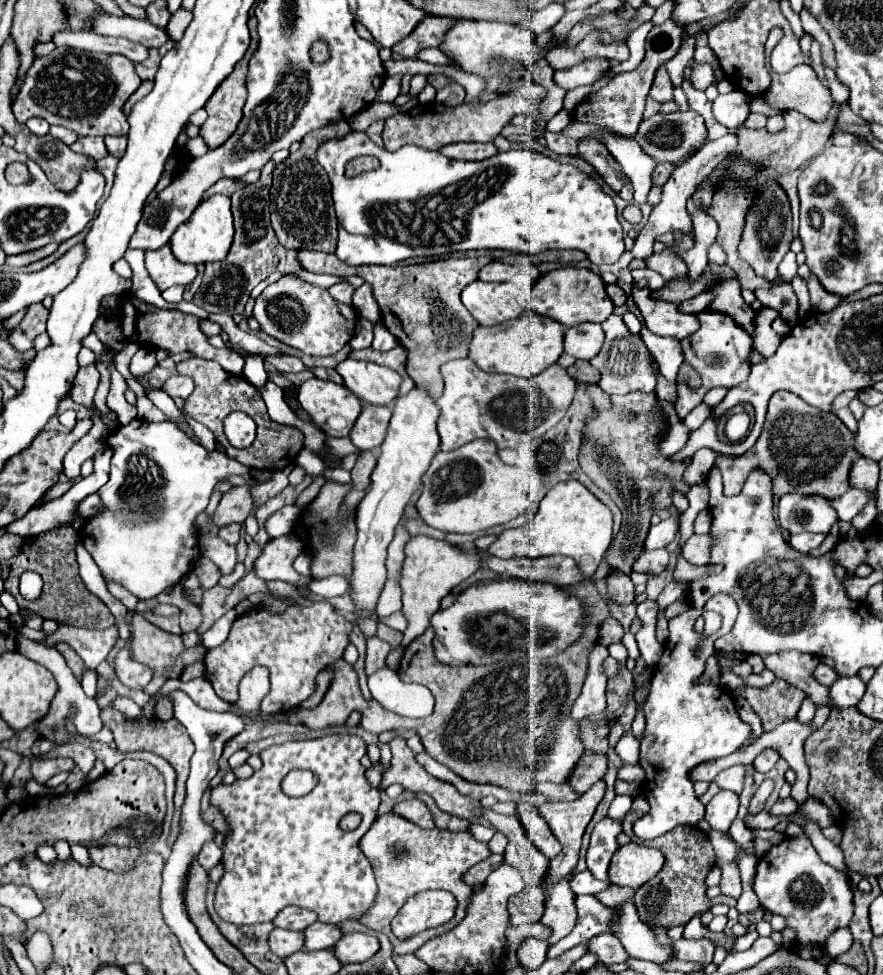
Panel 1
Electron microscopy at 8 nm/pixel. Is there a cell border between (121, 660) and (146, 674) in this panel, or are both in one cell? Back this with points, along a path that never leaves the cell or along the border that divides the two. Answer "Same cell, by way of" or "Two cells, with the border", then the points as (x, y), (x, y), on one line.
Same cell, by way of (141, 678)

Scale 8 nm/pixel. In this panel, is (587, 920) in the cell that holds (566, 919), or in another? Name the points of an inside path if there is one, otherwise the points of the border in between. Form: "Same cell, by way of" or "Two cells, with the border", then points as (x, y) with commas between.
Two cells, with the border (549, 944), (557, 943), (560, 939), (567, 937), (576, 926), (577, 896)

